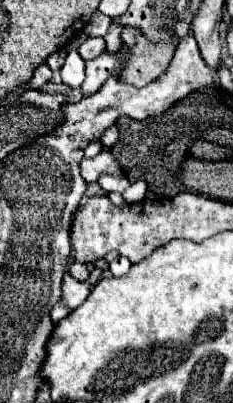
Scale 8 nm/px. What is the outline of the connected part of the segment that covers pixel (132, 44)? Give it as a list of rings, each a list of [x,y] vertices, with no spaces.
[[[122,29],[122,43],[126,45],[130,59],[120,75],[120,81],[134,87],[144,87],[156,81],[168,69],[176,51],[176,43],[146,43],[136,29]]]

